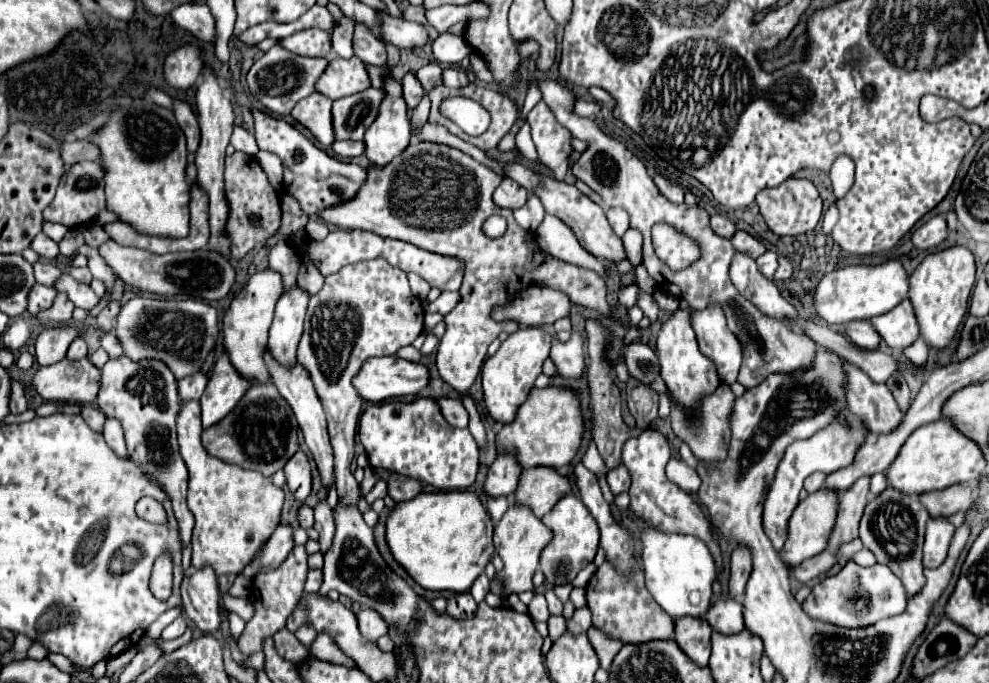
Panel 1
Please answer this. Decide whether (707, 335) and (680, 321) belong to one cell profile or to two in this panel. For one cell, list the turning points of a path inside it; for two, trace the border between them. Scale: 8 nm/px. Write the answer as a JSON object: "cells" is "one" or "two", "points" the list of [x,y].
{"cells":"two","points":[[692,311],[691,324],[696,332],[700,351],[709,360],[714,362],[721,382]]}

